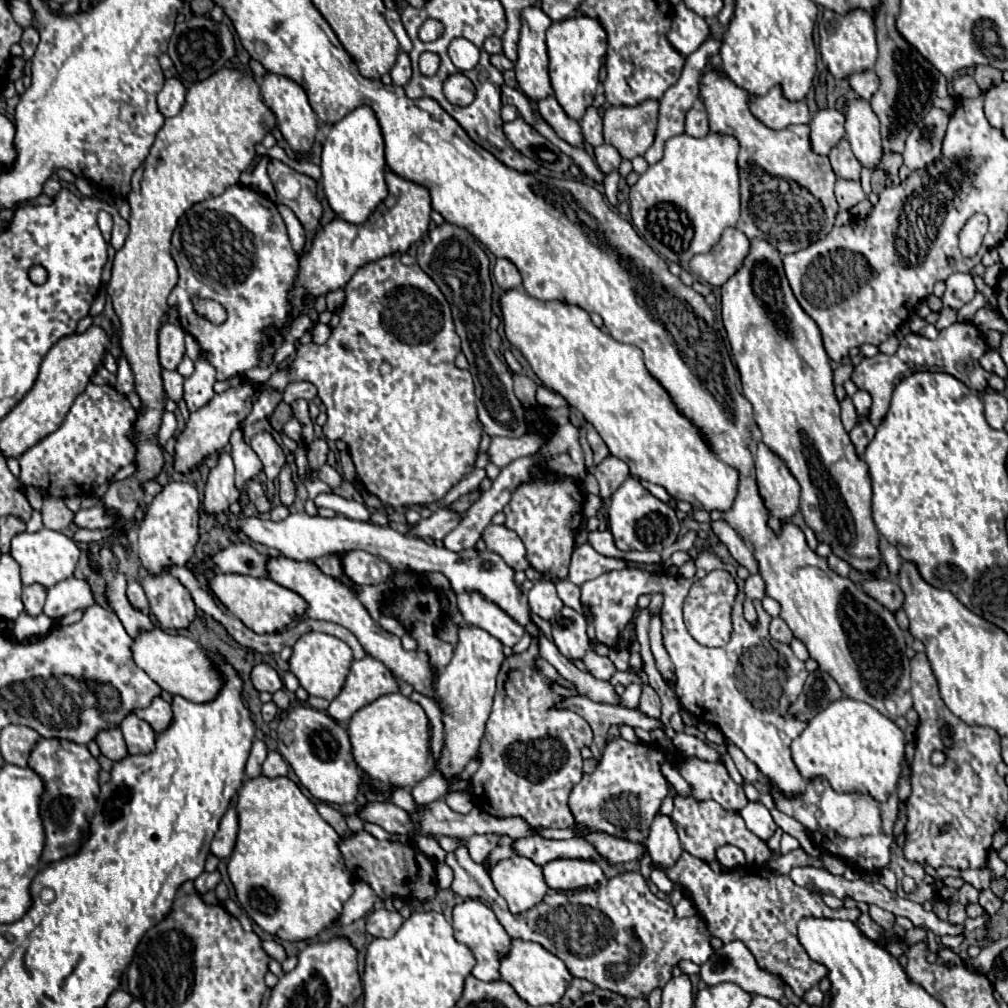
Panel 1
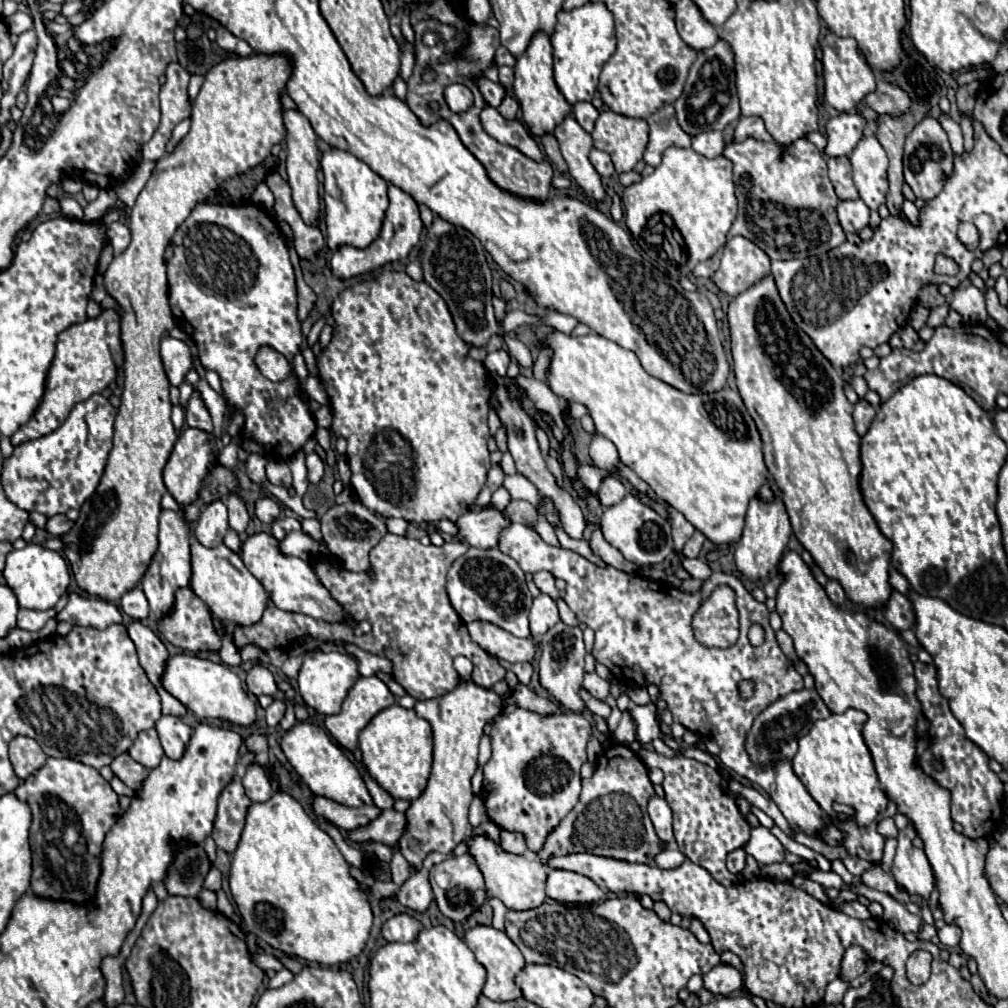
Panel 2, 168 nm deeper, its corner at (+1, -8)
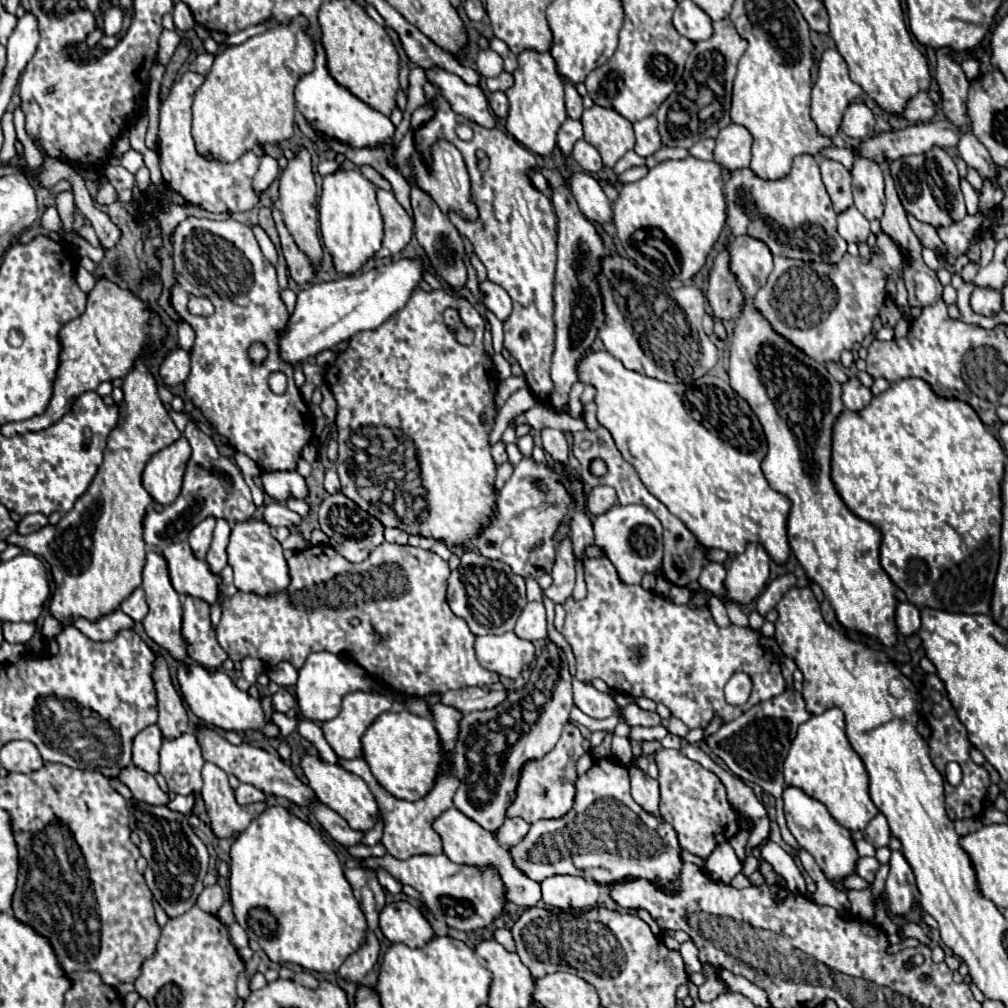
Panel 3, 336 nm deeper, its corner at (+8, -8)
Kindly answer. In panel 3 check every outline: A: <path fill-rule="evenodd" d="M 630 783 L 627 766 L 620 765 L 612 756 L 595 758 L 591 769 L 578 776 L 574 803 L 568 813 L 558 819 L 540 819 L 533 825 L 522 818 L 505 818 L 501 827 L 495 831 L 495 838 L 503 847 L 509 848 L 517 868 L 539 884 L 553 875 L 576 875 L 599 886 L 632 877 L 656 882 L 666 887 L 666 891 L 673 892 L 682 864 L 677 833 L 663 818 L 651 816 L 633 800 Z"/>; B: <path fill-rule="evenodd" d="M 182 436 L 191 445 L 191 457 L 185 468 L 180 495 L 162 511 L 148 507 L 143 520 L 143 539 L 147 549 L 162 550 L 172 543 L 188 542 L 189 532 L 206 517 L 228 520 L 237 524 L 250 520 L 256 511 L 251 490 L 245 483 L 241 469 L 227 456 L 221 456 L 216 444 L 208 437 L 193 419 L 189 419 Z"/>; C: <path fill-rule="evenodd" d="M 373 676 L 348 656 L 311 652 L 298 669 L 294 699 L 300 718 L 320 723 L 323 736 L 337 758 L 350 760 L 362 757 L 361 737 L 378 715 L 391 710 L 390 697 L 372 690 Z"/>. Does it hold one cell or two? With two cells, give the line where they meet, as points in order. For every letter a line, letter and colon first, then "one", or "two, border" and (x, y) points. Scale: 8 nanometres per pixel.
A: two, border (530, 825), (524, 837), (509, 848)
B: one
C: two, border (372, 691), (352, 690), (341, 700), (337, 714), (333, 718), (320, 723)

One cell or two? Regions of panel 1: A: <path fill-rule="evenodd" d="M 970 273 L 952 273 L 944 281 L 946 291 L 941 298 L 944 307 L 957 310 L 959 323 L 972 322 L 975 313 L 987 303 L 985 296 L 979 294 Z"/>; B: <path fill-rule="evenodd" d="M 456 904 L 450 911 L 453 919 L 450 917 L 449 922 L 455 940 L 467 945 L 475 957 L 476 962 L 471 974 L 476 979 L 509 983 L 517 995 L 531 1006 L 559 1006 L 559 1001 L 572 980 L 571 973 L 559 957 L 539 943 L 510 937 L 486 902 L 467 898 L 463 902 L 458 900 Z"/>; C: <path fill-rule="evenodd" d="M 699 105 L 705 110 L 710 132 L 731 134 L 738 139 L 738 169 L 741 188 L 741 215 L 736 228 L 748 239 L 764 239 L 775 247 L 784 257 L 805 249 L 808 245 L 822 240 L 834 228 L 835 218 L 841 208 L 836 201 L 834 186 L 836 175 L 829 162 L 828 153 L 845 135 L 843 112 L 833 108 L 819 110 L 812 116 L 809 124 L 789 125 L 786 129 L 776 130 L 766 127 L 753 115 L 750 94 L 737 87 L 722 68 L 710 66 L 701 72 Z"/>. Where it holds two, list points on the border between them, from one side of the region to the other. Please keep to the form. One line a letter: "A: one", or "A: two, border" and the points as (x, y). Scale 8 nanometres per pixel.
A: two, border (977, 291), (972, 299), (957, 310)
B: two, border (511, 937), (509, 947), (498, 960), (498, 975), (500, 979)
C: two, border (808, 124), (810, 147), (816, 153), (827, 156)

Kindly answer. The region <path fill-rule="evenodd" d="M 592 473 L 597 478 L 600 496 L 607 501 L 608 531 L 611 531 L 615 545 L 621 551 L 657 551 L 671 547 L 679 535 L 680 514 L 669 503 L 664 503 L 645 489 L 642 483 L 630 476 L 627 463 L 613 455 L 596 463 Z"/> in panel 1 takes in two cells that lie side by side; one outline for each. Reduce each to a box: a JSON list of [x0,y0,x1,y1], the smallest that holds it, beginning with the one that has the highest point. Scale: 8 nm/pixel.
[[592,455,630,501],[607,477,680,551]]

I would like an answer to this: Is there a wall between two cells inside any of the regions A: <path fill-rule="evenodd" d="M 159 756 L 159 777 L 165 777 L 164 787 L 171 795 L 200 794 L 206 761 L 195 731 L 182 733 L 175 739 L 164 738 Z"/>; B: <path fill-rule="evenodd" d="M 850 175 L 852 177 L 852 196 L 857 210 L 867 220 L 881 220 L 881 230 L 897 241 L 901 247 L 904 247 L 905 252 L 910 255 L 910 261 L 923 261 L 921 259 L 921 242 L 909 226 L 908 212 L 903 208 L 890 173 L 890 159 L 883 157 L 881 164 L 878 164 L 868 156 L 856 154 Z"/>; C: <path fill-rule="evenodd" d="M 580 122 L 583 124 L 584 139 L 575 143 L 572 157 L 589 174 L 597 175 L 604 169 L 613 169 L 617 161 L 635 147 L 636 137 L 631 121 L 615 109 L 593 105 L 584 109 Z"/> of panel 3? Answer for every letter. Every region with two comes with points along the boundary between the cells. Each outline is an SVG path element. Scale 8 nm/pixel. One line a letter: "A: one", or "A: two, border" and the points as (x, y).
A: one
B: two, border (880, 164), (885, 198), (880, 219)
C: two, border (583, 140), (586, 140), (598, 152), (605, 168)

